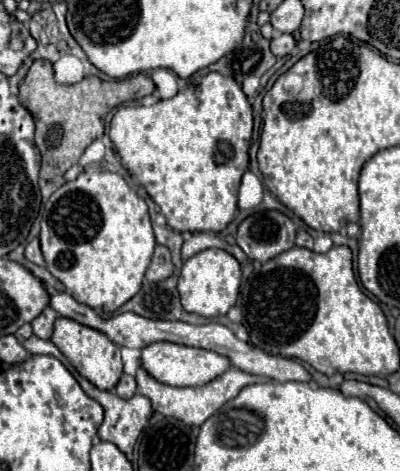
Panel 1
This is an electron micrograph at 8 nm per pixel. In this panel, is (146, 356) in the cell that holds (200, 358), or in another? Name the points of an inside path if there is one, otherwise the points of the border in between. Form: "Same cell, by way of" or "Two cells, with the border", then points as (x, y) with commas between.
Same cell, by way of (200, 364), (163, 366)

